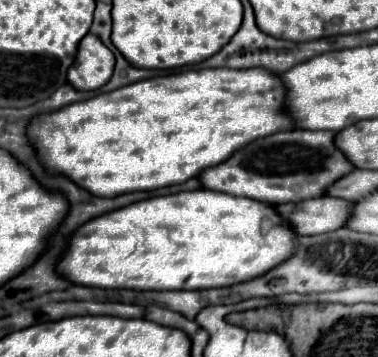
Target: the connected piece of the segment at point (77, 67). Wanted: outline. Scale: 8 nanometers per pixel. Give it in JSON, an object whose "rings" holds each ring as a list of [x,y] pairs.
{"rings":[[[87,34],[79,44],[79,52],[67,72],[67,80],[75,90],[97,90],[109,82],[113,66],[113,52],[97,36]]]}

